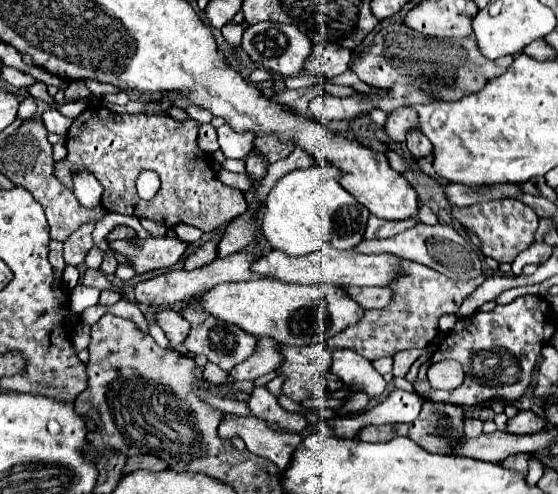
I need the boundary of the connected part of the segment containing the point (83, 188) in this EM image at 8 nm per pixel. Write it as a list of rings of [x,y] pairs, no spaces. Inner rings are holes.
[[[76,171],[72,177],[76,199],[86,207],[96,207],[102,197],[102,185],[90,171]]]

